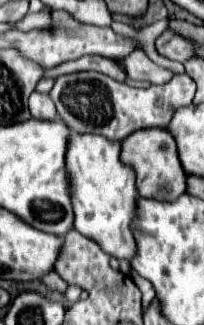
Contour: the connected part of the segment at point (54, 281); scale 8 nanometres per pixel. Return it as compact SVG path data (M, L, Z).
M50 270L42 280L44 280L44 284L46 284L46 286L50 286L52 290L62 290L62 292L64 292L64 290L68 288L68 284L58 276L58 272L56 272L56 270Z

